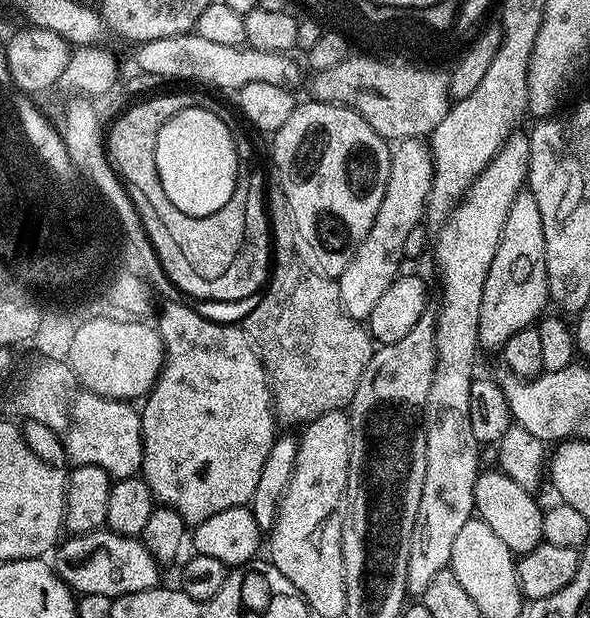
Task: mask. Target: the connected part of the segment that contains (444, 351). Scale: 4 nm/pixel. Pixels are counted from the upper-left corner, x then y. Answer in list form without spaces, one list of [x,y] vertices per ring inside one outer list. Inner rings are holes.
[[[512,133],[503,144],[502,149],[495,155],[493,161],[489,161],[487,168],[479,174],[473,181],[473,185],[462,199],[460,199],[455,210],[447,217],[447,222],[438,228],[439,236],[434,236],[433,251],[435,247],[435,263],[439,266],[439,275],[443,278],[443,308],[437,311],[435,321],[435,348],[437,349],[438,361],[435,363],[435,372],[433,373],[433,385],[429,387],[429,401],[423,410],[423,432],[425,433],[425,485],[421,489],[421,505],[417,505],[417,521],[413,525],[413,541],[409,545],[409,573],[407,574],[407,594],[411,597],[423,597],[430,583],[442,571],[448,570],[451,554],[453,553],[453,540],[456,539],[459,530],[465,526],[465,521],[469,521],[476,514],[475,510],[475,482],[481,470],[479,464],[479,451],[481,445],[477,437],[473,437],[473,424],[469,422],[469,389],[471,382],[477,378],[475,371],[475,354],[481,351],[479,346],[479,314],[481,313],[481,297],[485,293],[485,277],[489,277],[489,265],[493,265],[493,257],[497,253],[497,245],[501,241],[501,229],[505,225],[505,217],[509,217],[509,205],[519,196],[520,191],[524,190],[527,182],[527,162],[529,161],[529,138],[526,134],[518,135]]]

